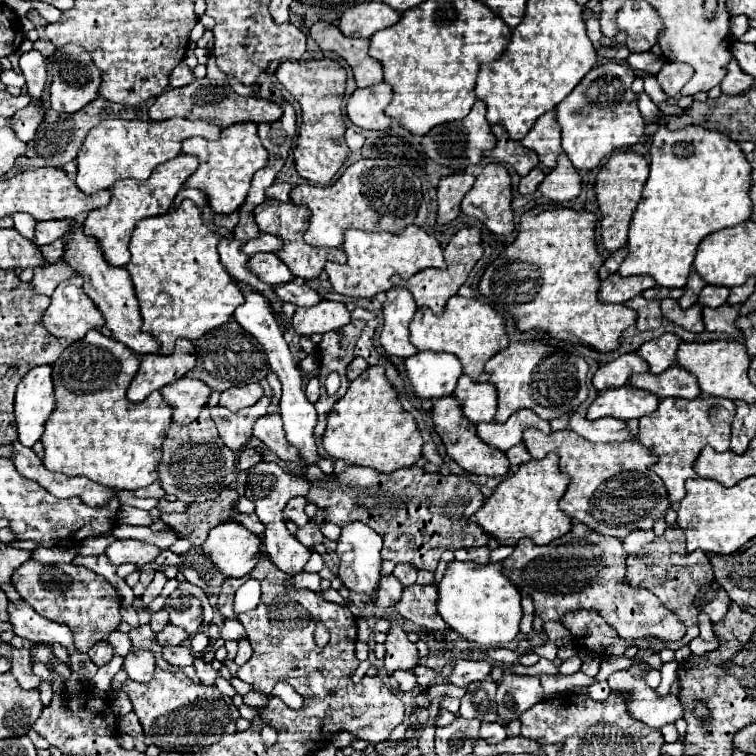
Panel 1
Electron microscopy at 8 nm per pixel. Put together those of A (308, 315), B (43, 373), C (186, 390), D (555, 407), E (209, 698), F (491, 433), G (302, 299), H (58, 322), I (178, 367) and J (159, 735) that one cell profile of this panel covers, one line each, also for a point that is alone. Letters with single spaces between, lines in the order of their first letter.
A
B
C
D
E J
F
G
H
I

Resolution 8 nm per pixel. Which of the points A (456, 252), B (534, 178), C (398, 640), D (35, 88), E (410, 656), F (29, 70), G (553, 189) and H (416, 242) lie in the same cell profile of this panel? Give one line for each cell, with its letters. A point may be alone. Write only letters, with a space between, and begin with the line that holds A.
A
B
C E
D F
G
H

